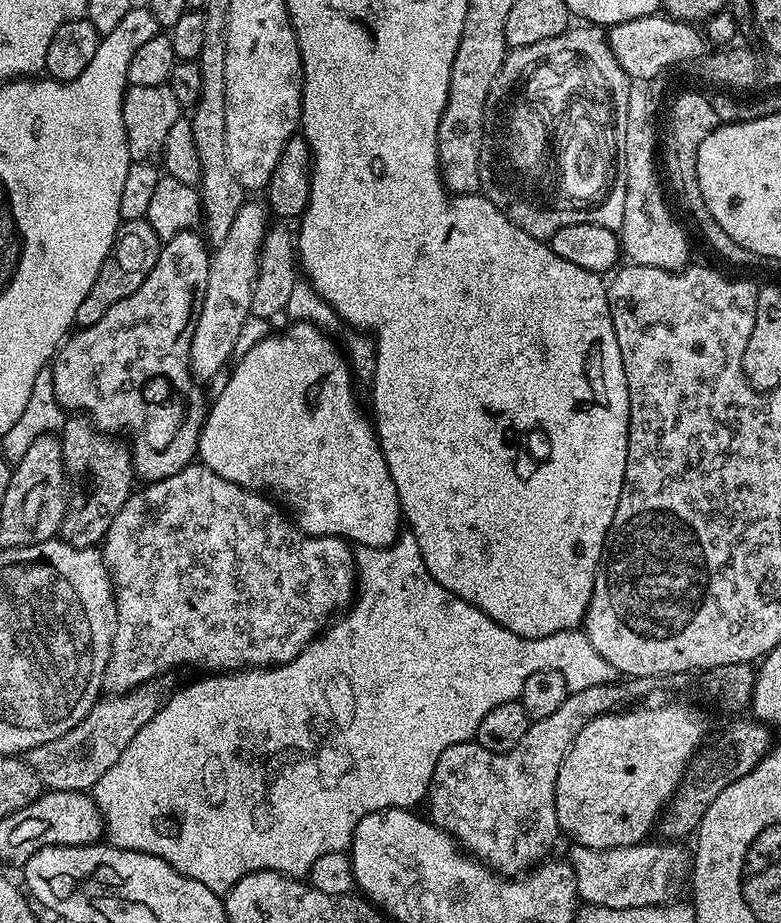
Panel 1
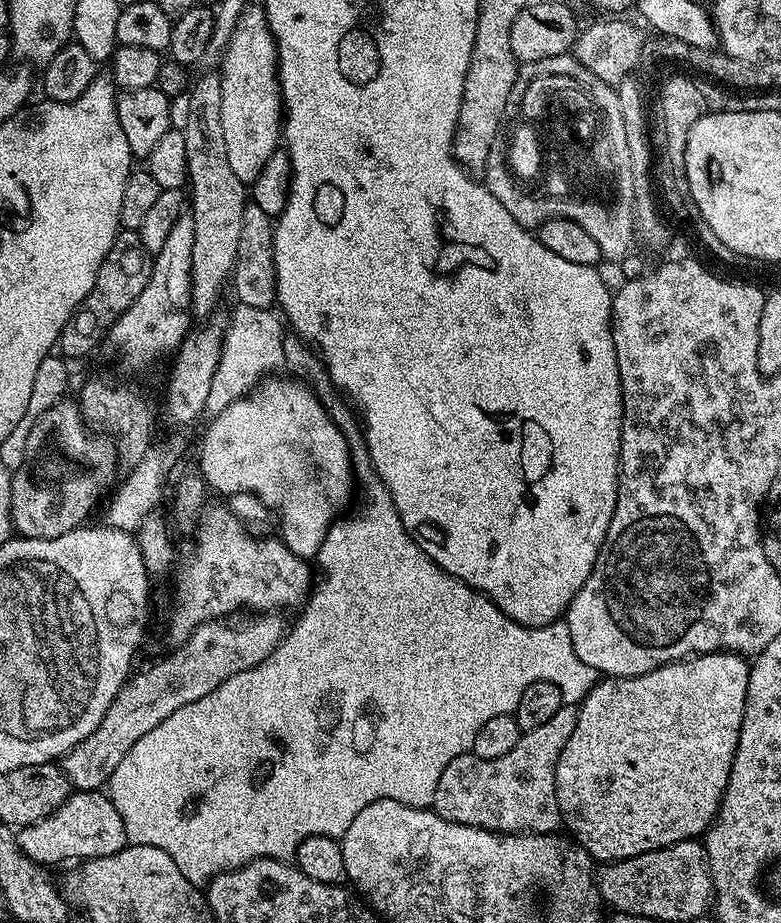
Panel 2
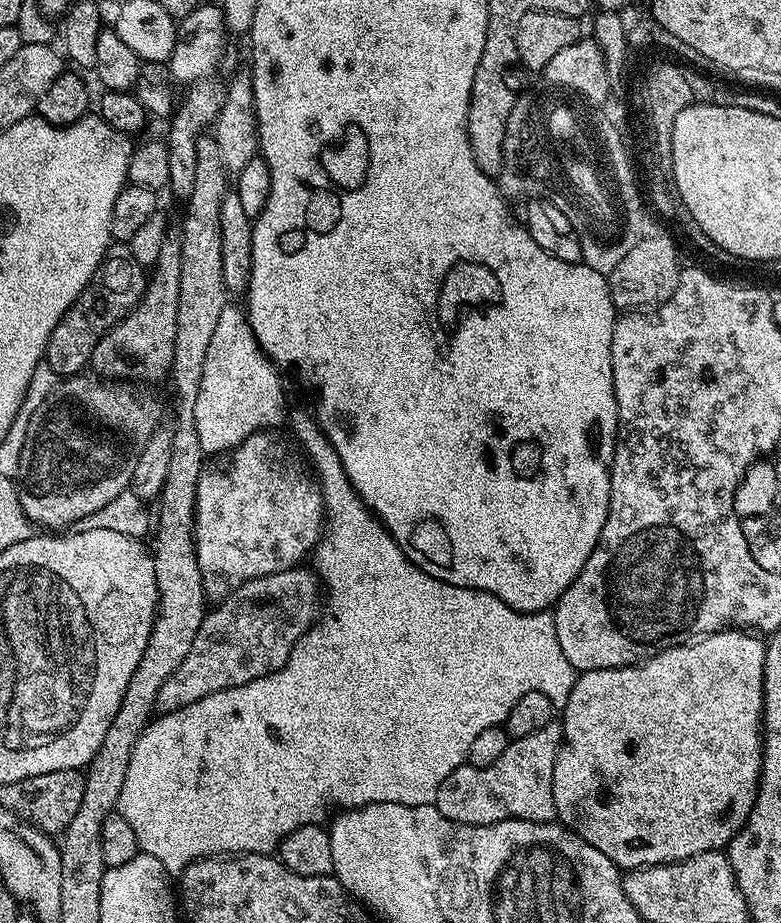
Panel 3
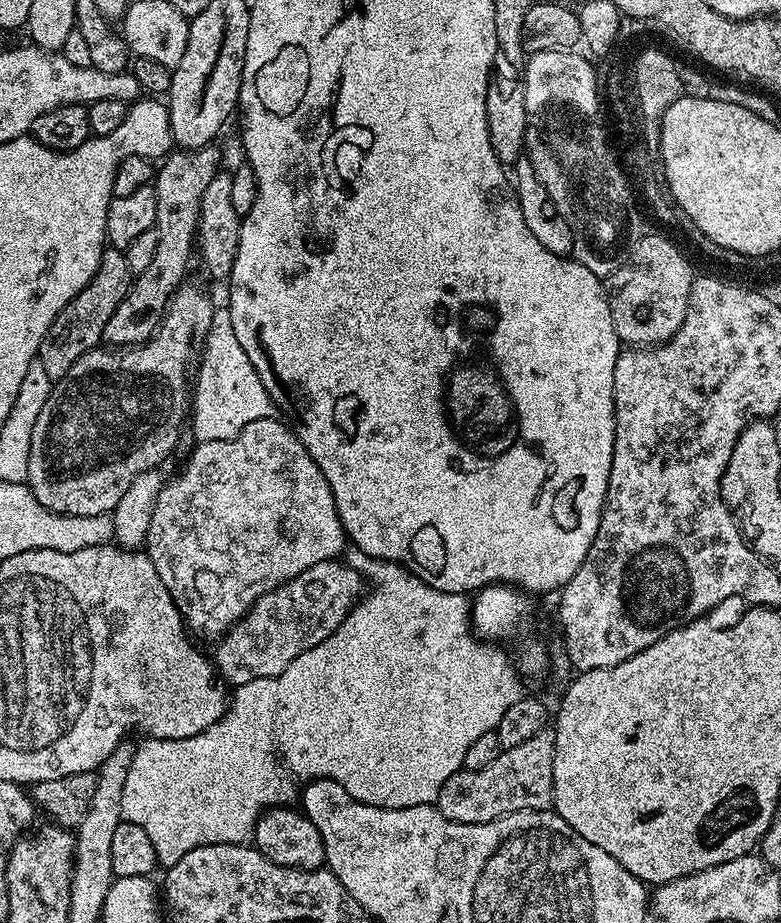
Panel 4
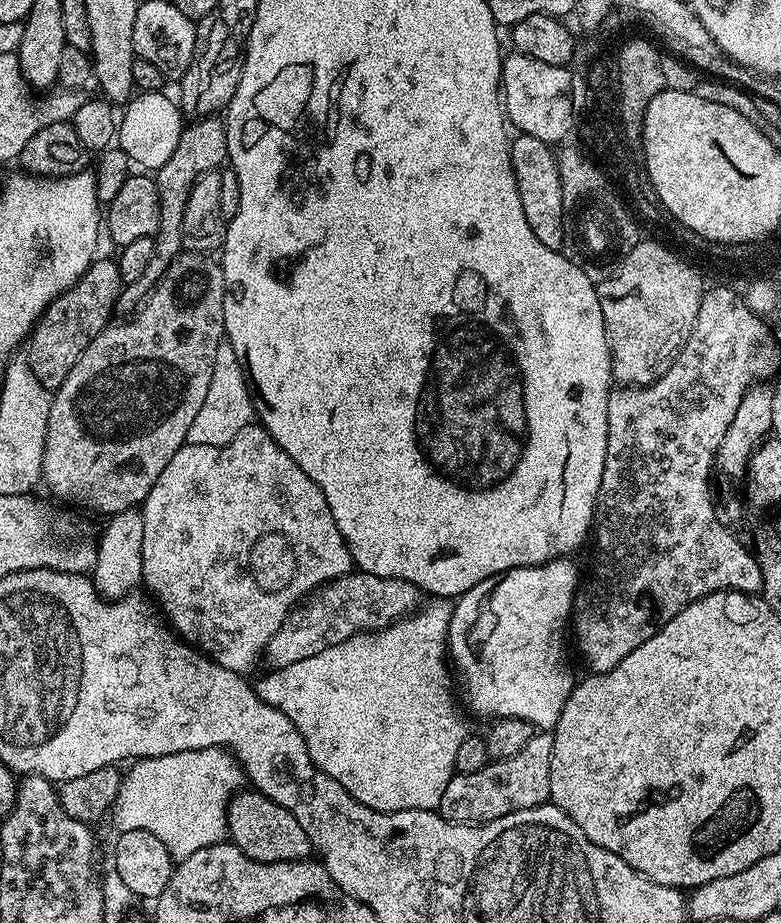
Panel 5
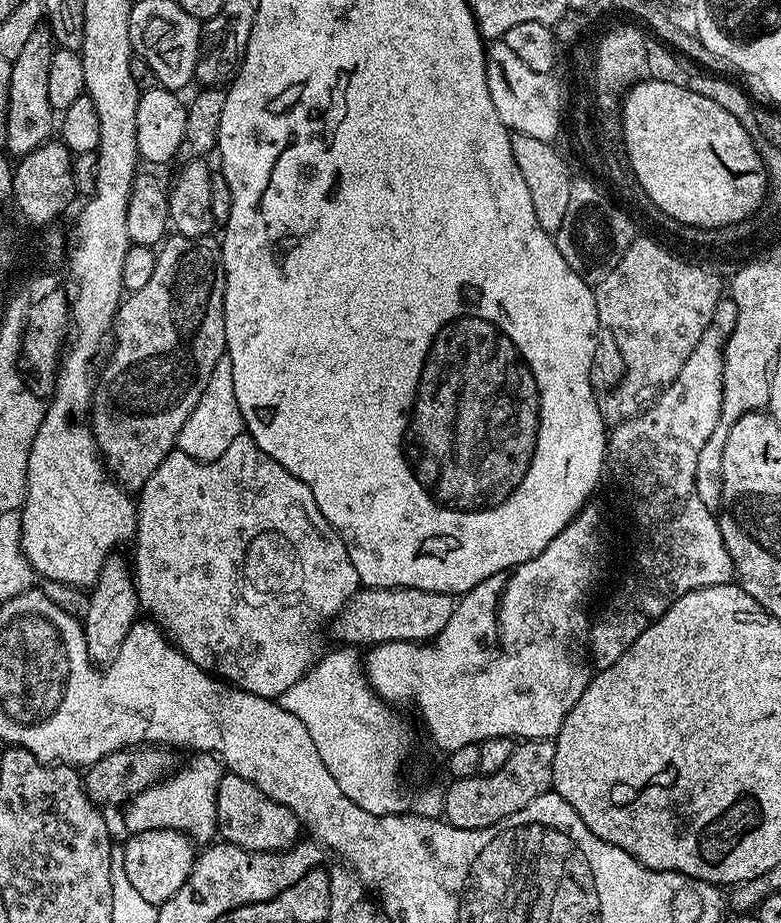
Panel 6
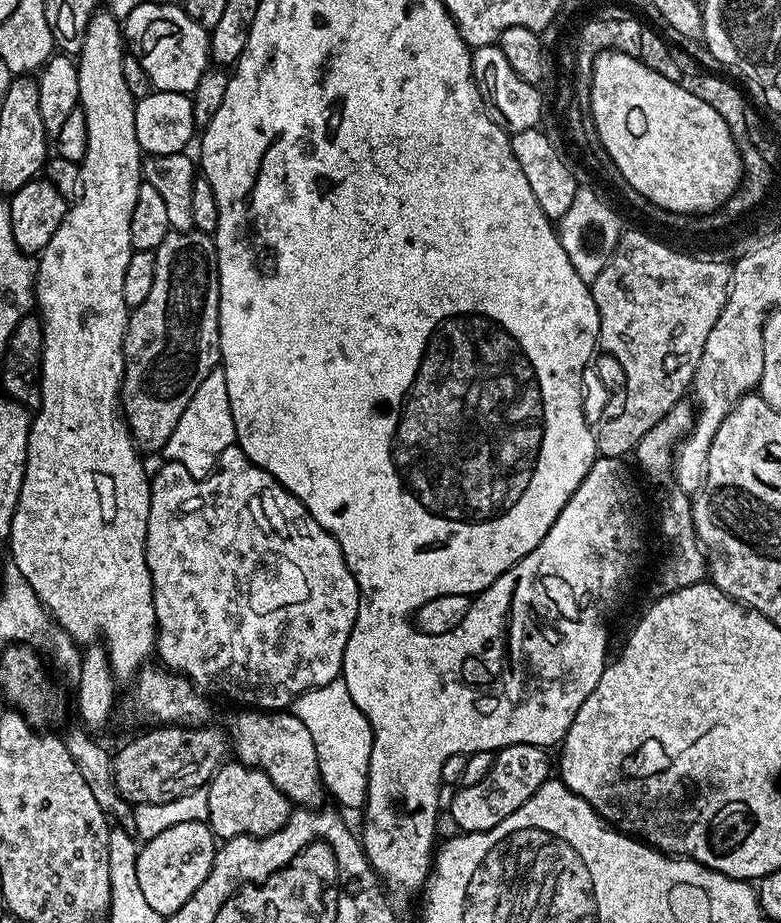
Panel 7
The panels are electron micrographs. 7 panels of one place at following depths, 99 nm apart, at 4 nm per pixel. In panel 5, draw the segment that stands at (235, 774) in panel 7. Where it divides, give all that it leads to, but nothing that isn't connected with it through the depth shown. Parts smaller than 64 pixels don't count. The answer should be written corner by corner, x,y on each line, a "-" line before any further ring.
255,790
237,792
228,804
228,836
231,843
236,844
238,850
242,850
242,854
246,854
246,858
250,858
254,862
266,862
267,864
294,862
309,859
314,852
310,837
306,834
306,830
302,830
298,818
294,818
294,814
290,810
278,806
278,802
266,798
261,792

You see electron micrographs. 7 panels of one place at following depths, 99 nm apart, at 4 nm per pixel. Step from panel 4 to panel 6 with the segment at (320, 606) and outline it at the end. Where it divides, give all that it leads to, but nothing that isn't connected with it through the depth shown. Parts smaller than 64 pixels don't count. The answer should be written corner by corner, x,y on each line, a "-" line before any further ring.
361,587
346,602
346,606
330,625
330,632
337,636
339,643
344,646
371,646
382,644
391,646
395,640
400,642
427,642
450,622
450,614
454,614
456,600
447,592
434,590
418,590
417,588
366,588

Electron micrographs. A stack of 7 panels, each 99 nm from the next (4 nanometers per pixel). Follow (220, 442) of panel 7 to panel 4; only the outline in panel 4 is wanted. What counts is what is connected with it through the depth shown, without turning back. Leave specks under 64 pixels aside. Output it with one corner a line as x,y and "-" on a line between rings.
220,306
213,311
210,330
202,341
203,347
204,357
200,360
200,373
197,376
195,373
194,376
190,408
196,412
212,412
211,439
234,438
240,433
242,426
250,426
250,422
258,422
273,415
273,397
262,386
258,370
250,366
250,358
246,358
246,350
242,350
242,345
238,342
228,307

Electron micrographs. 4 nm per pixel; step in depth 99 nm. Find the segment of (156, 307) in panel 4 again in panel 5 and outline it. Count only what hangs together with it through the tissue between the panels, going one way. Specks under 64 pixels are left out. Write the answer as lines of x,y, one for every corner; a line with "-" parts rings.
219,115
193,119
178,138
178,146
174,149
174,154
170,154
166,166
155,169
154,179
158,186
158,230
154,237
156,241
154,259
150,261
150,267
143,272
142,278
138,278
138,282
125,284
124,289
120,291
120,297
116,303
117,313
135,312
148,299
156,283
164,277
165,270
172,265
172,259
185,251
182,218
186,215
186,201
189,200
190,190
199,176
217,171
227,161
228,147
224,126
225,121

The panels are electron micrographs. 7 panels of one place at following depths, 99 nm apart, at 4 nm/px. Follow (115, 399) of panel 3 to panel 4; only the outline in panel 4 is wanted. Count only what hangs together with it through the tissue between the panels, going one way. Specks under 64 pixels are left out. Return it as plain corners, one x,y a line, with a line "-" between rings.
185,282
176,289
171,302
168,303
168,310
160,322
159,329
145,344
135,346
97,346
91,348
70,370
62,377
61,380
55,381
52,385
50,398
46,398
46,406
42,406
42,411
38,413
38,422
34,422
34,435
30,438
30,470
28,471
27,485
29,490
46,506
46,510
57,512
63,516
93,516
102,514
107,516
113,512
121,500
122,494
130,490
130,482
138,478
138,474
150,472
159,469
160,463
176,452
176,444
180,440
180,433
185,427
184,408
190,404
190,372
188,376
188,359
192,356
192,347
197,347
198,342
203,341
205,334
210,330
210,322
214,311
214,303
196,284

